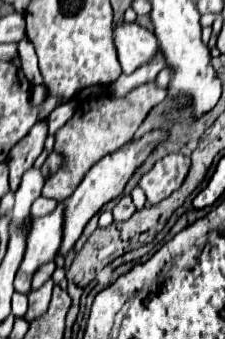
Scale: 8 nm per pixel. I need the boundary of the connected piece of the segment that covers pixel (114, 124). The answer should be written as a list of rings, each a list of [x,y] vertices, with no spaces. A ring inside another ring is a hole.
[[[147,82],[135,92],[129,92],[123,98],[115,98],[111,94],[99,96],[99,100],[91,100],[91,104],[79,104],[75,116],[55,134],[55,150],[65,154],[67,162],[65,166],[51,178],[47,178],[43,186],[43,196],[55,198],[57,202],[63,202],[67,196],[75,192],[75,188],[81,184],[85,172],[105,154],[115,152],[119,146],[123,146],[127,140],[133,138],[139,124],[145,120],[147,112],[157,106],[165,98],[165,90],[155,88],[155,82]]]

